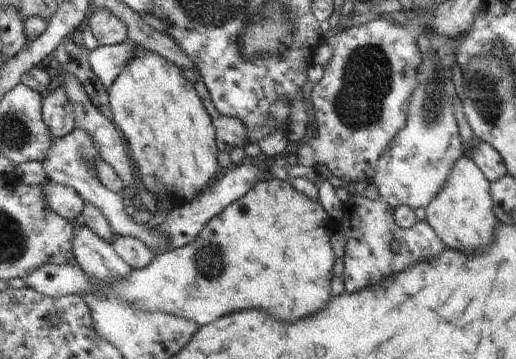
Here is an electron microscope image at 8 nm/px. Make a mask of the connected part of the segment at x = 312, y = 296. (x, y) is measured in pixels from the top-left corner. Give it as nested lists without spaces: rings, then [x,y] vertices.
[[[273,178],[272,180],[260,181],[247,195],[244,195],[243,199],[236,201],[232,206],[229,206],[220,216],[212,219],[211,222],[206,225],[206,228],[200,233],[200,236],[191,244],[172,252],[165,252],[164,254],[158,254],[156,260],[146,268],[142,270],[134,270],[130,276],[127,276],[120,282],[112,283],[112,285],[106,285],[106,287],[96,287],[96,283],[91,281],[91,278],[87,275],[87,272],[82,271],[79,265],[74,262],[68,264],[47,264],[35,270],[30,276],[26,277],[26,281],[29,288],[38,291],[41,295],[47,296],[49,299],[68,297],[68,295],[98,295],[98,297],[106,297],[110,300],[113,297],[114,300],[119,300],[134,308],[148,312],[163,312],[178,315],[179,317],[196,321],[201,327],[209,325],[224,317],[230,313],[236,311],[247,311],[248,309],[264,309],[268,311],[268,315],[274,315],[276,319],[280,321],[286,321],[286,323],[296,323],[300,319],[306,319],[310,315],[316,315],[318,311],[326,309],[330,299],[334,296],[332,293],[332,283],[334,278],[334,265],[336,265],[336,255],[334,255],[334,249],[332,249],[332,234],[338,231],[339,227],[332,227],[334,221],[331,216],[326,213],[324,207],[314,201],[310,197],[303,195],[302,192],[298,192],[288,181],[280,181],[280,179]]]

